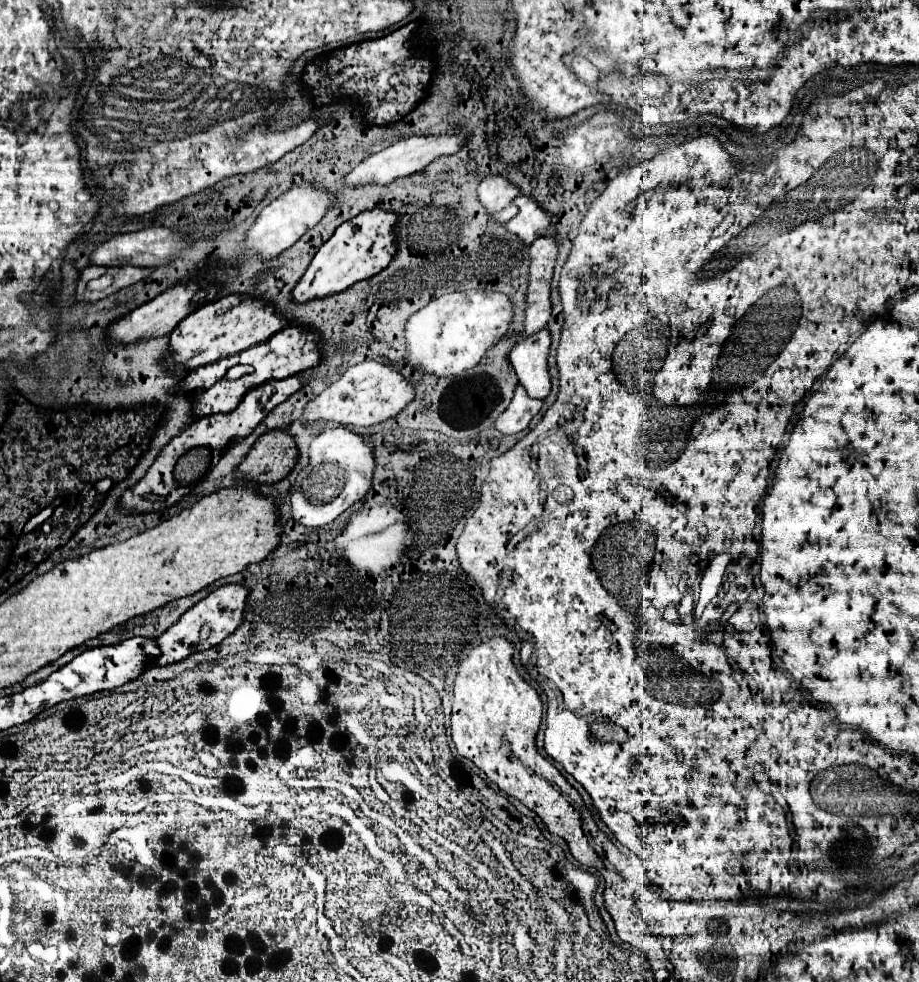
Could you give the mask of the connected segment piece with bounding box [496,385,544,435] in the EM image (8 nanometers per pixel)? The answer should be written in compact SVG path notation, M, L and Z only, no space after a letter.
M518 385L516 391L514 391L514 397L512 397L510 407L498 417L496 429L500 433L504 433L504 435L524 431L530 425L532 417L542 409L542 405L544 405L542 399L528 397L526 389L522 385Z

